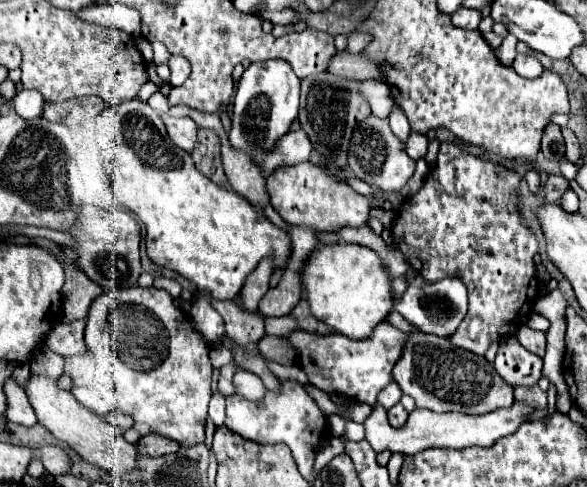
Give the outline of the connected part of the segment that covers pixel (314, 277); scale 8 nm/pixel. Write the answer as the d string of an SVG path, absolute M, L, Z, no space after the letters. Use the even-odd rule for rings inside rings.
M323 245L309 257L303 269L303 287L311 313L325 321L333 331L351 339L367 339L373 327L393 311L395 295L391 289L389 269L383 259L363 245Z

